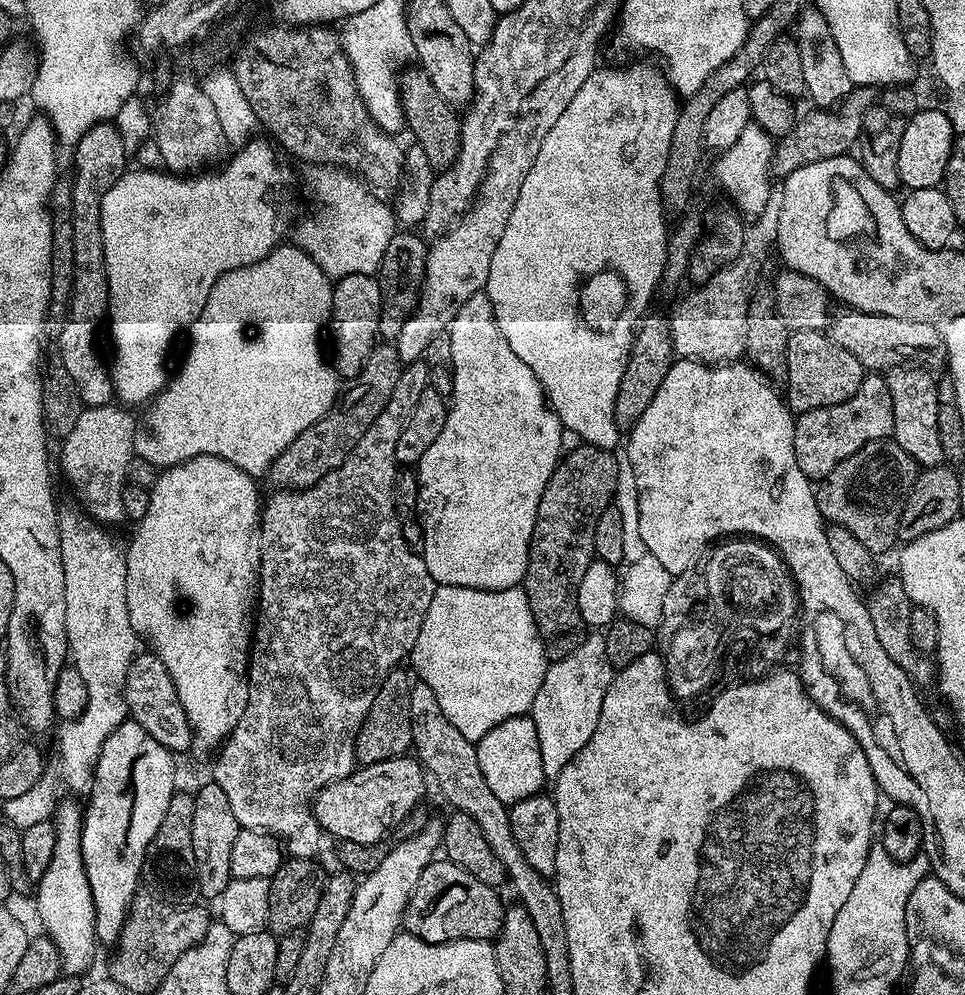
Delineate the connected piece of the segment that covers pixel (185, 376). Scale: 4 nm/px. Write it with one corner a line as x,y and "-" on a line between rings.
281,242
277,244
275,250
266,254
258,262
248,266
242,266
228,272
218,278
218,282
207,292
206,306
202,306
199,316
193,322
191,328
187,329
186,341
188,340
188,353
184,356
184,365
180,368
180,373
173,375
169,379
165,388
159,396
147,405
148,413
143,420
136,425
136,433
133,438
133,450
137,461
145,460
148,464
153,464
156,470
172,468
175,464
181,464
187,460
192,460
195,456
217,456
234,466
238,466
243,472
253,478
260,478
267,473
273,462
314,422
321,420
332,405
338,399
338,377
329,361
320,353
320,331
325,331
326,321
329,319
332,310
332,286
333,281
325,275
318,264
300,248
292,242

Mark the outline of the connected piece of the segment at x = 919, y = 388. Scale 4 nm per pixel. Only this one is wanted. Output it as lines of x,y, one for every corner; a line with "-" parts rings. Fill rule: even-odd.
901,366
887,373
890,402
894,406
894,426
891,439
895,440
921,469
934,468
945,463
938,438
938,412
940,406
937,392
938,380
931,371
920,366

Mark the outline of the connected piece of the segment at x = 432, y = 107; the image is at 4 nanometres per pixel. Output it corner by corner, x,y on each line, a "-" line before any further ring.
408,66
399,73
400,81
400,105
404,111
404,122
407,131
412,131
415,143
422,146
433,170
443,170
456,161
456,155
460,149
460,122
461,117
457,109
438,94
434,82
425,74
419,66

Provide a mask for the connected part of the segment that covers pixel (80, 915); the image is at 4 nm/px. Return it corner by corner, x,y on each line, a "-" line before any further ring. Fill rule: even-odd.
61,799
56,805
54,825
56,841
50,866
46,874
35,885
36,912
40,915
43,931
54,942
60,955
60,967
63,975
83,977
83,972
96,960
96,911
94,898
90,894
90,882
82,862
81,840
84,813
81,805
72,800

